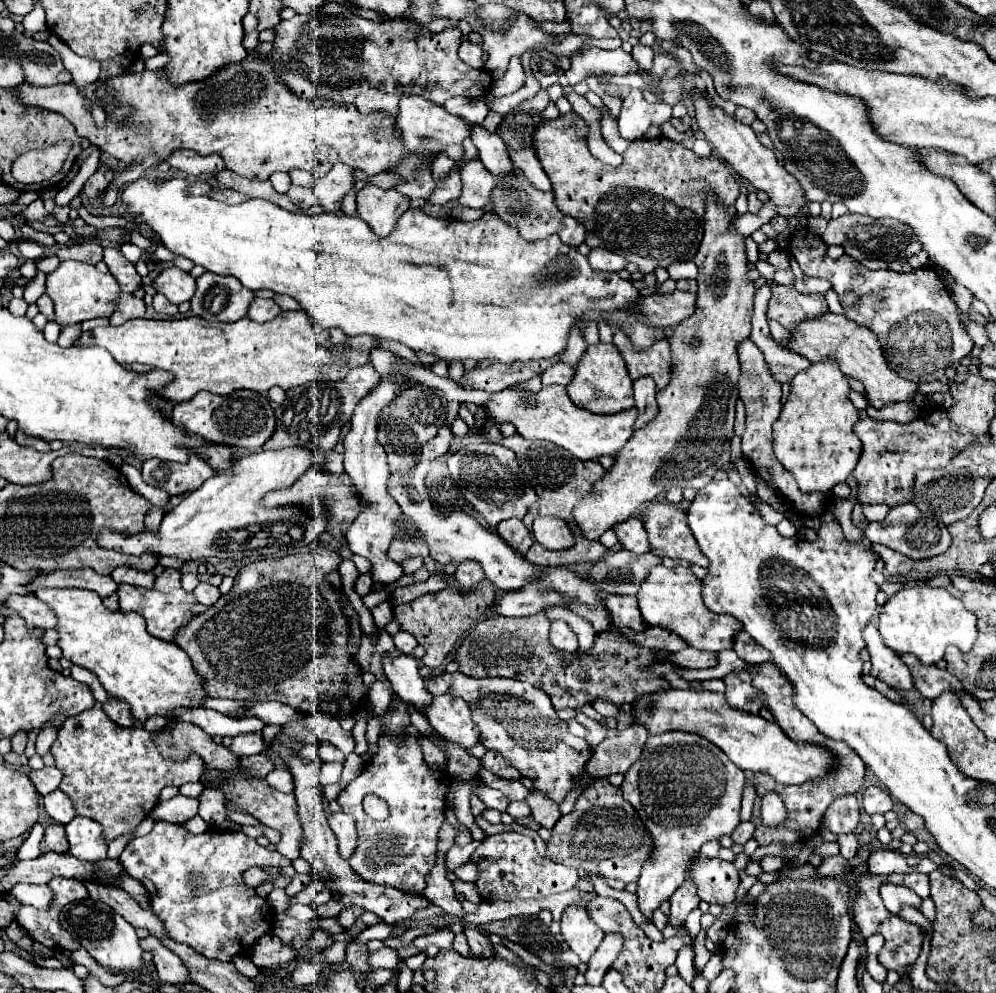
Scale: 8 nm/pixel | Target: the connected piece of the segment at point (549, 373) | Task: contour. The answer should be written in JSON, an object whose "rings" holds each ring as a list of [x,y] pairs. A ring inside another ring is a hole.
{"rings":[[[558,362],[558,364],[552,364],[544,374],[542,374],[542,384],[544,386],[552,386],[552,384],[562,384],[562,386],[568,386],[570,380],[574,376],[574,368],[570,364],[564,364],[564,362]]]}

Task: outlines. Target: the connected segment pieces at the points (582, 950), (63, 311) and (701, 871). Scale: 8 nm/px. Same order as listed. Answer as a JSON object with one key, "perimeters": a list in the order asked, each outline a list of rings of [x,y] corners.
{"perimeters":[[[[566,906],[560,920],[560,934],[564,936],[570,950],[574,950],[582,962],[588,962],[590,956],[600,946],[604,932],[590,920],[588,912],[578,906]]],[[[74,260],[60,262],[60,266],[46,276],[46,294],[54,302],[54,318],[60,326],[80,324],[90,318],[110,318],[118,290],[120,286],[110,272],[102,274],[92,264],[86,264],[86,262],[74,262]]],[[[696,854],[696,862],[692,862],[692,870],[688,870],[688,880],[698,888],[698,896],[708,904],[726,904],[736,898],[738,888],[738,872],[732,862],[724,862],[720,858],[702,858]]]]}

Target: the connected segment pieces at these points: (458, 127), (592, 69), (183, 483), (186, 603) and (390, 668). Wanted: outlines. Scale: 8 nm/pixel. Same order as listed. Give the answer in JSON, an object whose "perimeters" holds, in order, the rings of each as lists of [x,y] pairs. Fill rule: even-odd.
{"perimeters":[[[[402,98],[398,112],[398,128],[404,134],[404,144],[412,152],[444,152],[448,144],[460,144],[470,136],[470,124],[458,116],[448,114],[442,106],[432,106],[432,102],[424,102],[422,98]],[[428,138],[428,144],[420,140]]],[[[600,48],[576,50],[570,56],[570,68],[564,72],[570,86],[574,86],[580,80],[586,80],[590,76],[602,80],[604,76],[626,76],[626,74],[644,76],[644,70],[634,60],[634,56],[624,52],[622,48],[616,48],[616,50],[600,50]]],[[[190,454],[186,464],[164,462],[158,458],[146,460],[142,464],[144,482],[160,490],[166,490],[170,496],[196,490],[202,486],[202,482],[206,482],[214,474],[216,472],[212,470],[212,466],[208,466],[208,462],[196,454]]],[[[166,568],[162,576],[156,578],[152,588],[142,588],[142,586],[132,586],[132,584],[120,584],[118,588],[118,598],[120,598],[120,612],[136,612],[142,618],[146,618],[148,632],[160,640],[174,642],[176,632],[186,626],[194,614],[192,606],[196,604],[194,594],[188,594],[180,586],[180,572]]],[[[382,656],[384,674],[388,682],[392,684],[394,694],[412,704],[418,712],[422,712],[428,702],[432,702],[432,694],[424,686],[424,678],[418,672],[418,662],[414,656],[400,656],[400,658],[388,658]]]]}

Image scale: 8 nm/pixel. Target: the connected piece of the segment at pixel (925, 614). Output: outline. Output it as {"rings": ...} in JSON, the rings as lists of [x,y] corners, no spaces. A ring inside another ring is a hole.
{"rings":[[[912,586],[902,588],[882,606],[878,616],[878,630],[888,648],[894,652],[910,652],[922,664],[936,664],[944,658],[946,646],[954,644],[968,652],[976,642],[976,616],[964,608],[962,600],[954,598],[944,588]]]}

